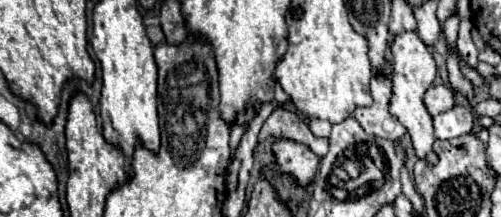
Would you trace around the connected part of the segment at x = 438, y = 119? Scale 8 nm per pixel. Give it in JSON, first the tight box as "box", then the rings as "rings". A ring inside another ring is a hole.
{"box":[434,105,472,139],"rings":[[[456,105],[454,109],[440,113],[434,117],[434,135],[436,139],[452,139],[470,133],[470,121],[472,121],[472,111],[466,107]]]}

